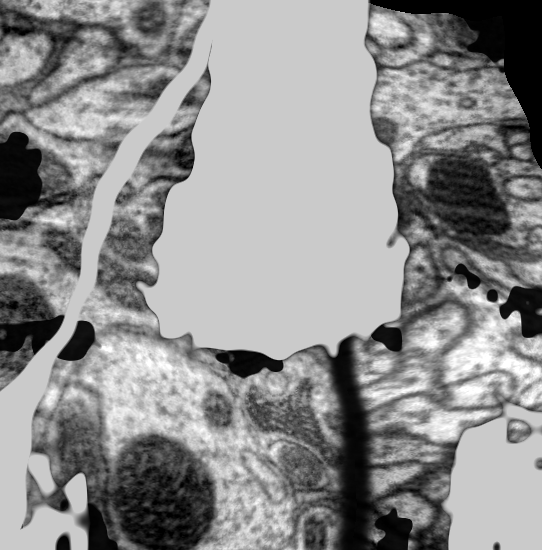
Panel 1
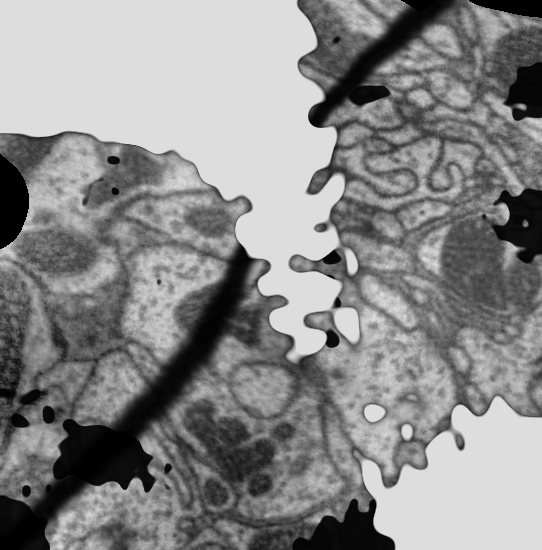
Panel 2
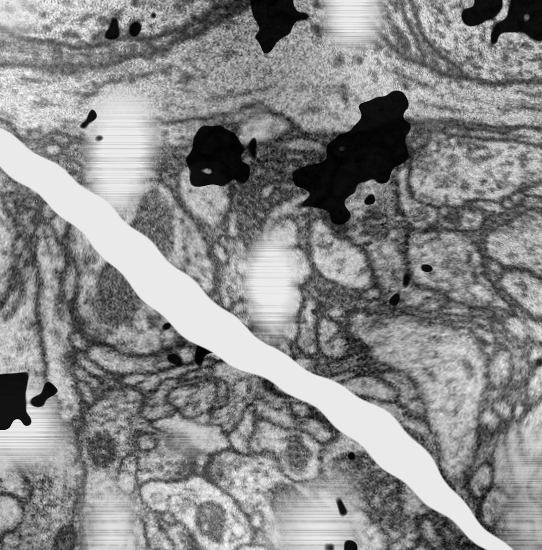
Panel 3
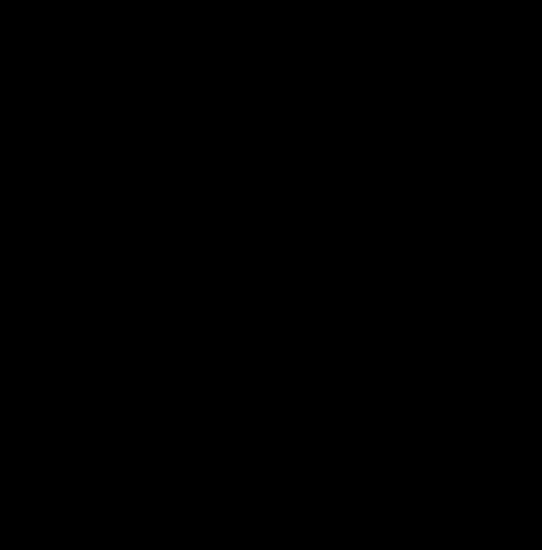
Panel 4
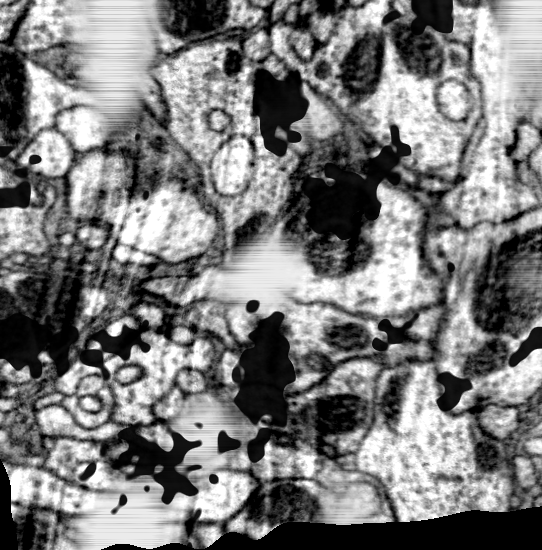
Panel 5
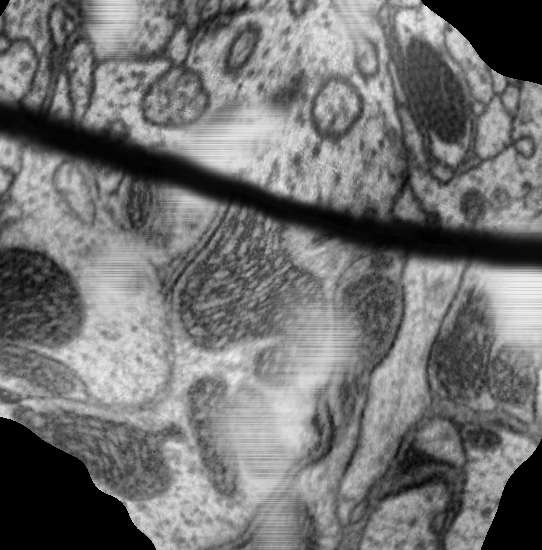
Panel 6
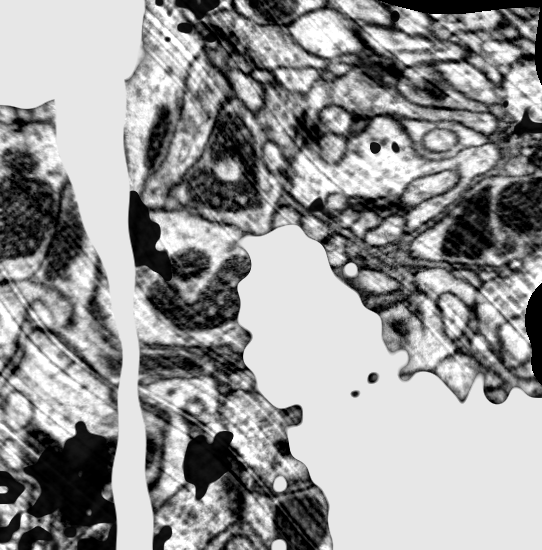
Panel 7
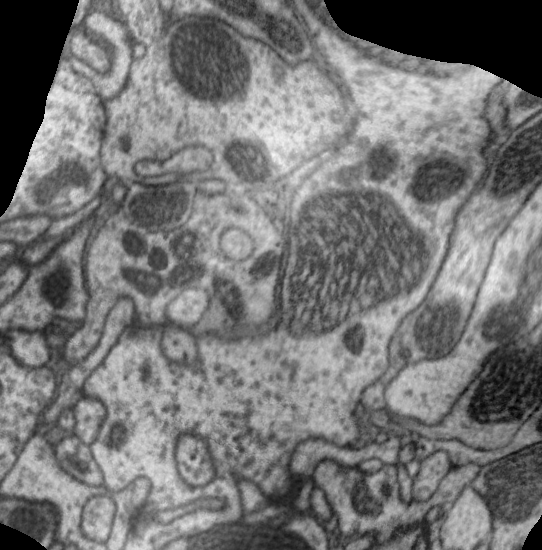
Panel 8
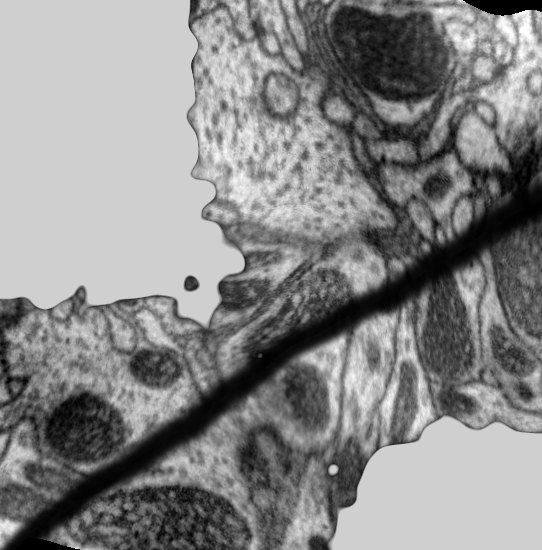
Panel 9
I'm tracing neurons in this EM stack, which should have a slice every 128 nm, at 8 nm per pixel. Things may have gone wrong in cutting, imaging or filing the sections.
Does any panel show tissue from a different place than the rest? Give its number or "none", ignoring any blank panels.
3

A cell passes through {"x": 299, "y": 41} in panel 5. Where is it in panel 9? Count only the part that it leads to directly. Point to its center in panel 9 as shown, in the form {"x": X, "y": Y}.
{"x": 122, "y": 335}

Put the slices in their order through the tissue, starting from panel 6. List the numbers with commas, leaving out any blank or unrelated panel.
6, 1, 8, 9, 2, 5, 7

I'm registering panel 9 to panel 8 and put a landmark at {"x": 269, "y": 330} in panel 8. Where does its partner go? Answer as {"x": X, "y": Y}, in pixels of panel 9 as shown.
{"x": 291, "y": 252}

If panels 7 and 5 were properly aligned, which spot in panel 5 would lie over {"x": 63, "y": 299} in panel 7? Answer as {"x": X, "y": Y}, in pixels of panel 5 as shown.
{"x": 435, "y": 203}

